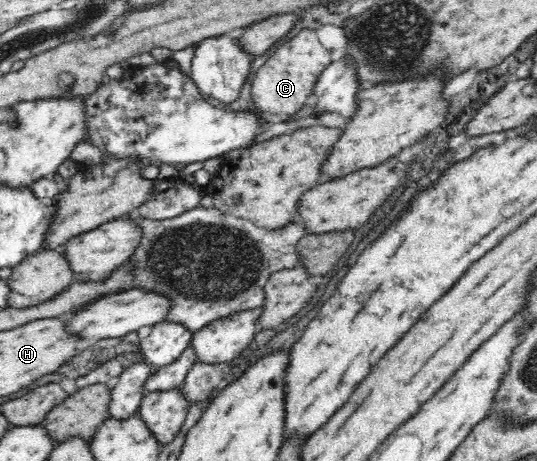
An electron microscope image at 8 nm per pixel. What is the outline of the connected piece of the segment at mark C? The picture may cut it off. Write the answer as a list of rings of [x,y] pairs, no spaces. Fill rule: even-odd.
[[[303,28],[294,37],[286,38],[285,43],[275,48],[275,52],[258,68],[251,82],[250,98],[259,115],[295,115],[310,100],[317,78],[332,63],[331,60],[332,53],[323,48],[315,29]]]

